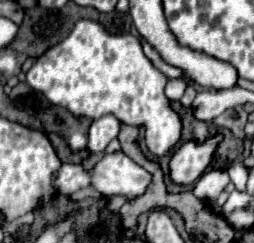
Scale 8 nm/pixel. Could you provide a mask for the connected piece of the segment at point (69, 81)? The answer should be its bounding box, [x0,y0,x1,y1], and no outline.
[26,20,182,156]

